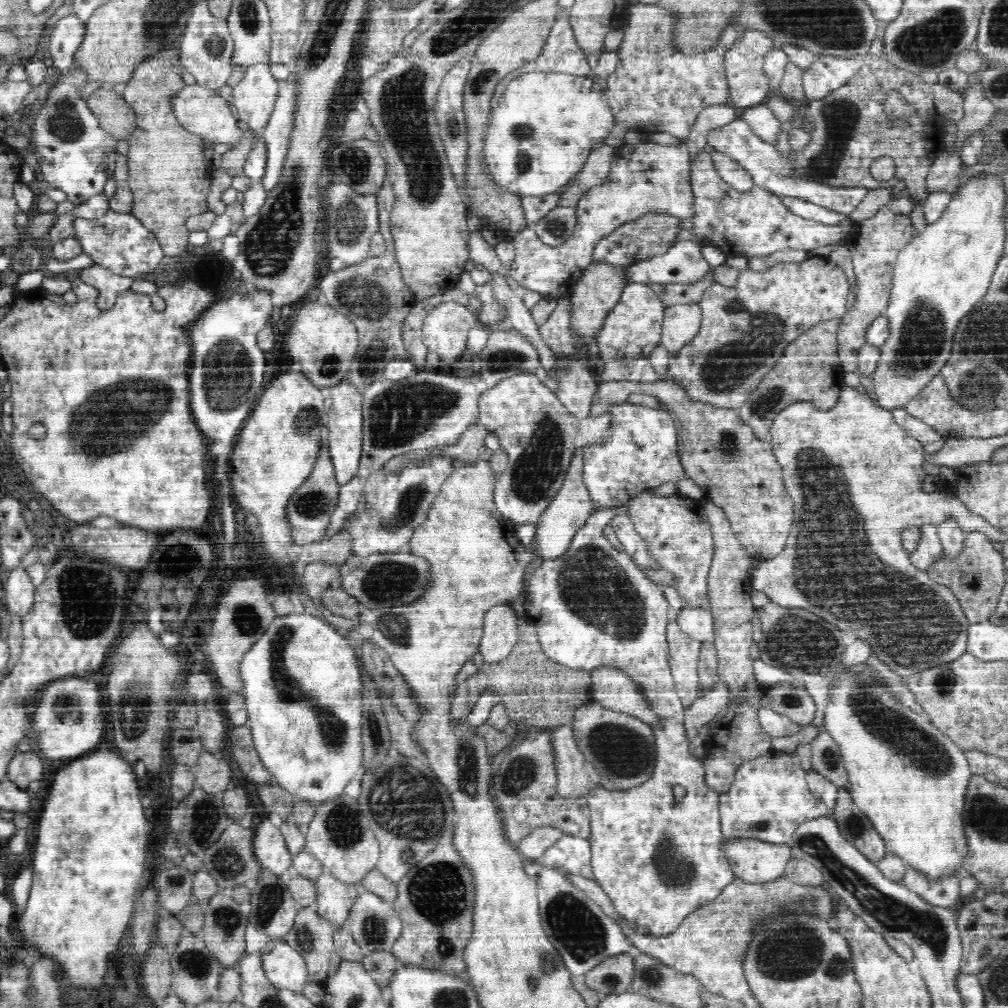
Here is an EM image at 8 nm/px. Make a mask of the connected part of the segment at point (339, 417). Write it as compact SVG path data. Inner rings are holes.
M344 378L340 384L330 387L330 398L332 398L332 408L326 410L324 414L328 417L326 426L330 432L327 447L334 465L336 481L342 486L350 482L359 469L363 446L363 413L361 412L363 395L358 387Z

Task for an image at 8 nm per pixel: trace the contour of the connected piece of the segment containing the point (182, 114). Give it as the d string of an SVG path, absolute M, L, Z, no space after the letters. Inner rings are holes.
M198 85L185 86L176 94L176 98L171 99L171 107L176 120L190 132L200 135L207 144L218 144L219 142L230 147L243 137L243 131L238 127L237 120L230 111L230 107L224 98L221 98L220 90L210 91L198 87Z

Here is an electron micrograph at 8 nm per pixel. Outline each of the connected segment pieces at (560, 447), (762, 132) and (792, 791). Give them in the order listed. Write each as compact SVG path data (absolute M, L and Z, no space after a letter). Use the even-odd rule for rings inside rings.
M523 372L501 380L490 390L481 389L479 395L479 418L488 432L498 436L501 449L508 455L508 464L495 482L494 502L502 517L511 525L516 523L534 525L537 530L542 514L548 509L558 490L564 484L564 478L572 462L572 454L590 444L601 442L609 430L608 412L596 418L589 416L578 419L560 404L556 393L542 383L541 373Z
M766 103L748 107L741 118L751 126L760 139L775 146L781 122Z
M771 748L759 757L744 761L735 774L734 783L724 794L719 795L719 815L724 841L756 839L772 844L787 844L795 834L795 830L803 822L831 815L824 803L812 794L807 785L807 771L802 760L795 752L787 753Z

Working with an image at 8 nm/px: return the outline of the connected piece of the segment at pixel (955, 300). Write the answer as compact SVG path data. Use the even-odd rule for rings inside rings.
M972 177L972 182L966 181L964 186L958 186L958 189L954 192L953 197L948 203L947 209L942 213L942 216L936 222L929 225L927 224L922 232L919 232L902 250L900 250L900 254L897 256L893 268L891 296L888 302L888 307L886 307L886 310L883 313L883 316L888 319L888 336L884 342L884 346L879 348L880 360L878 360L878 366L876 366L874 374L872 374L873 391L871 392L871 395L876 398L878 406L891 411L903 407L907 402L920 396L927 384L938 375L939 370L947 364L947 360L951 356L953 338L959 322L966 317L967 314L971 312L972 308L987 294L996 266L998 266L999 260L1004 255L1004 224L1000 222L1000 214L1004 214L1004 186L1000 186L1000 177Z

